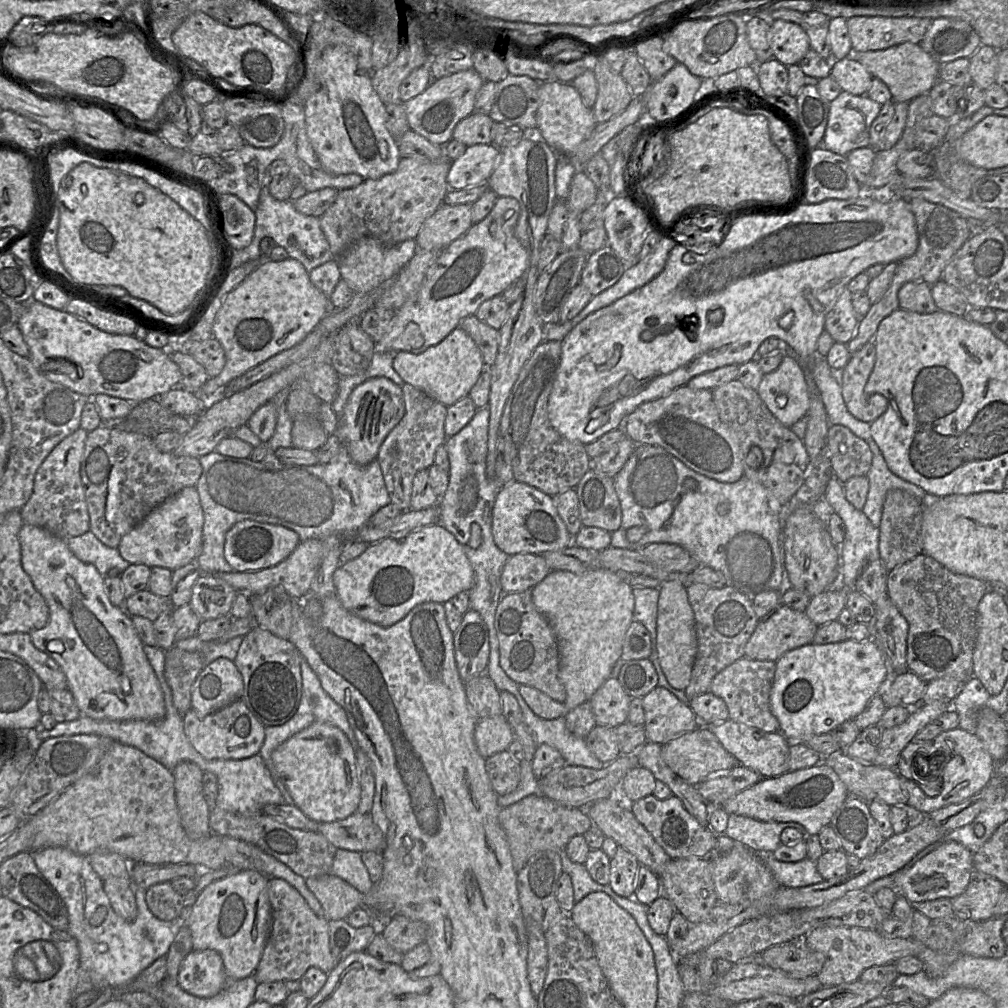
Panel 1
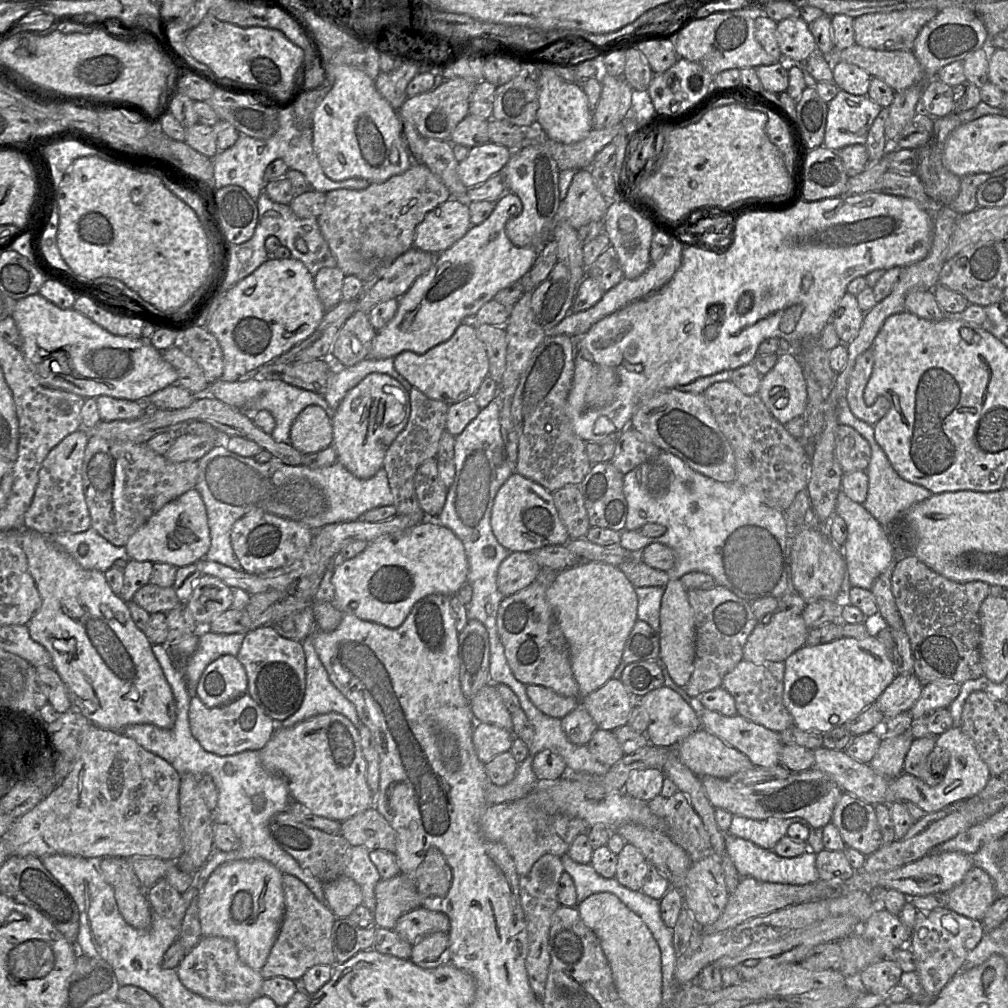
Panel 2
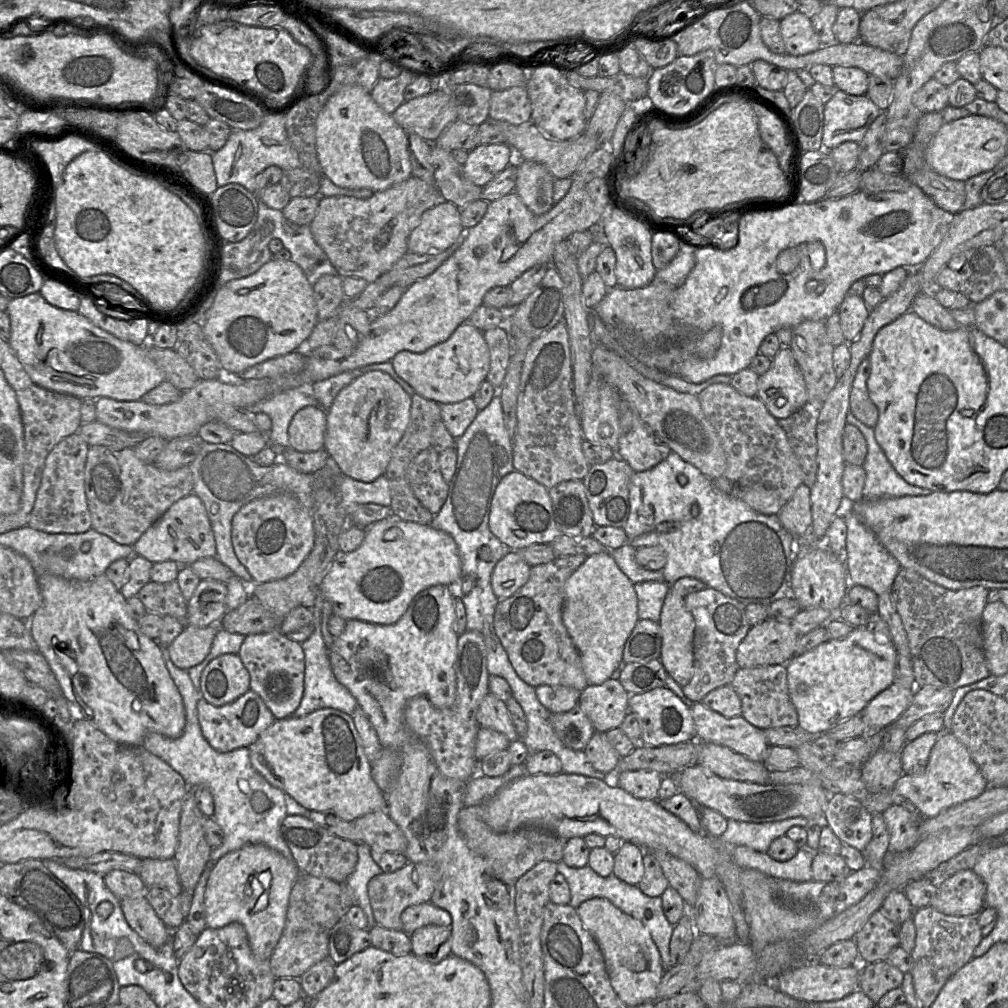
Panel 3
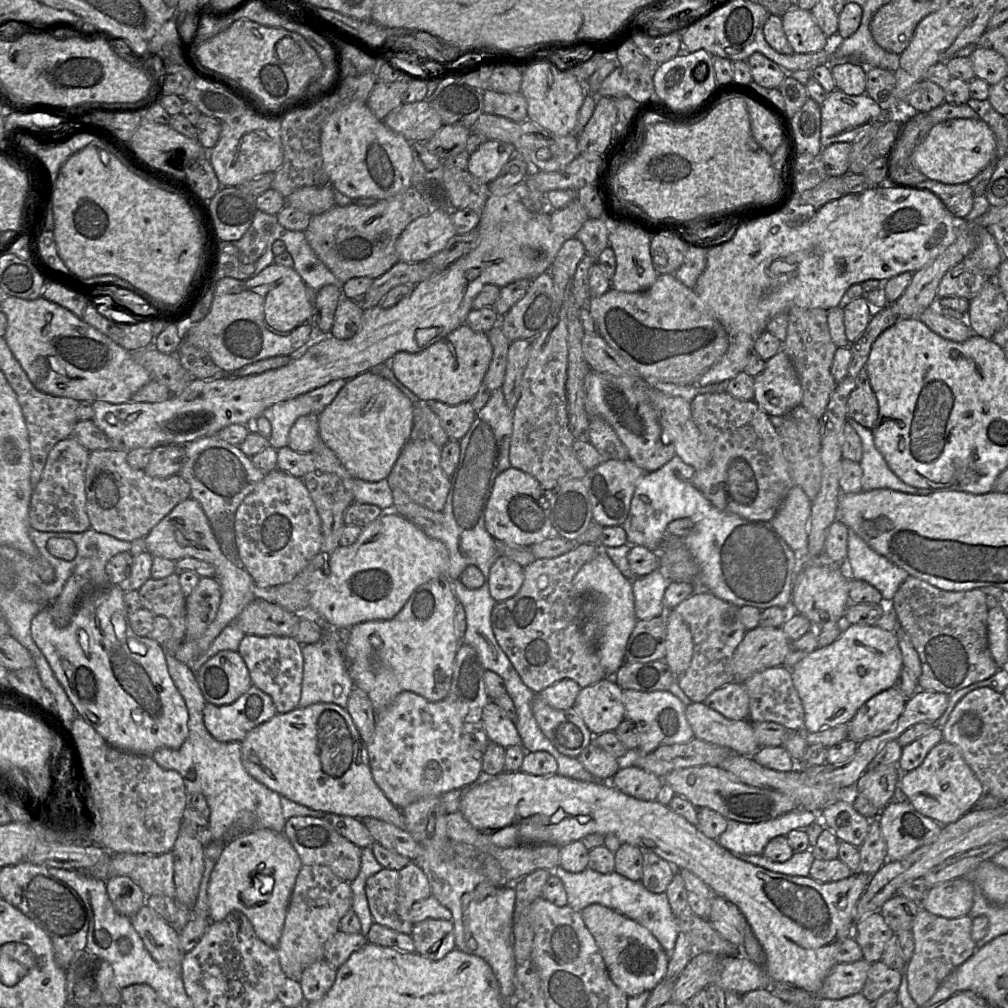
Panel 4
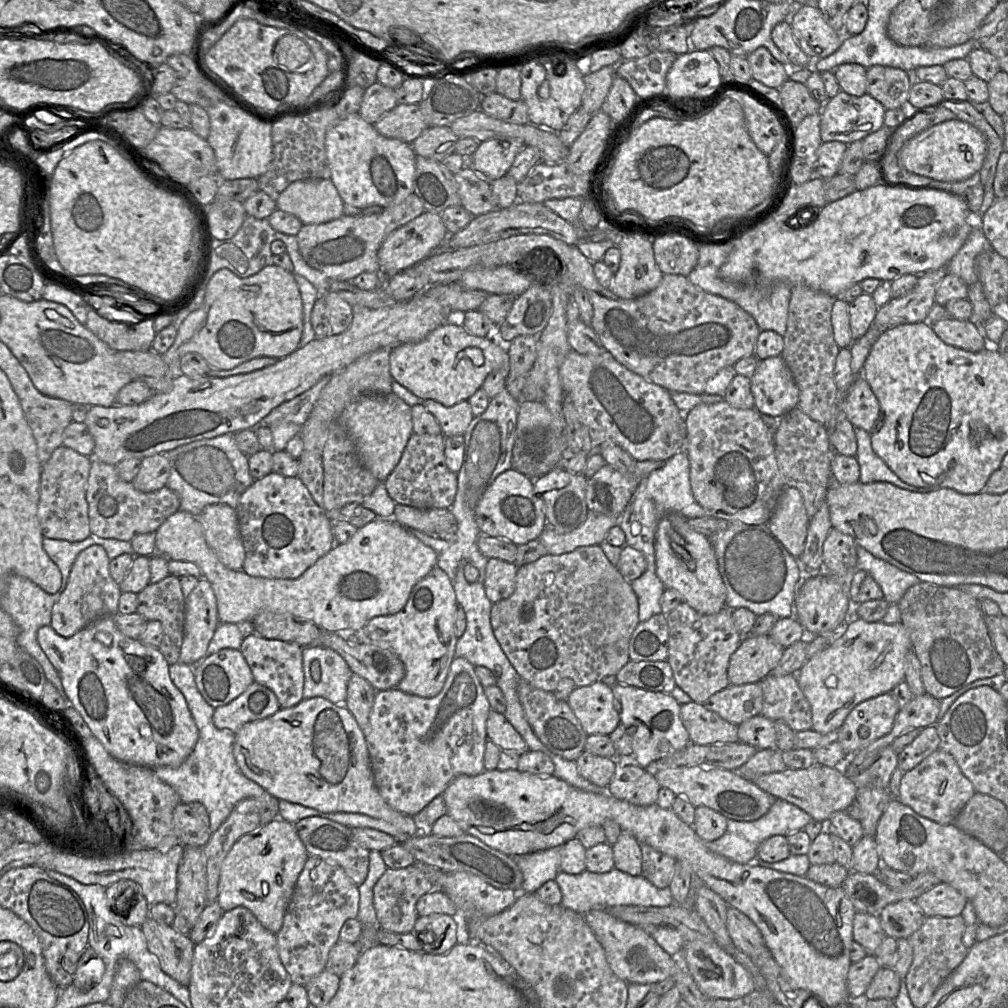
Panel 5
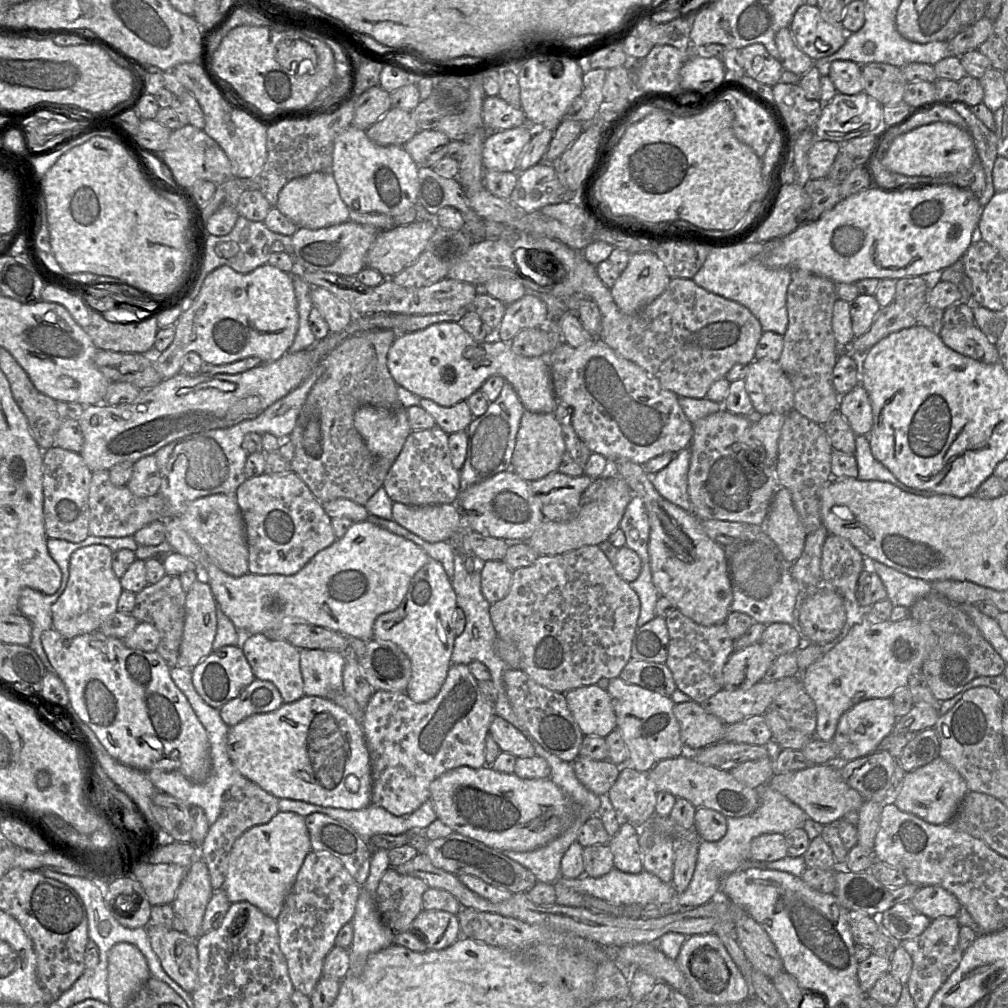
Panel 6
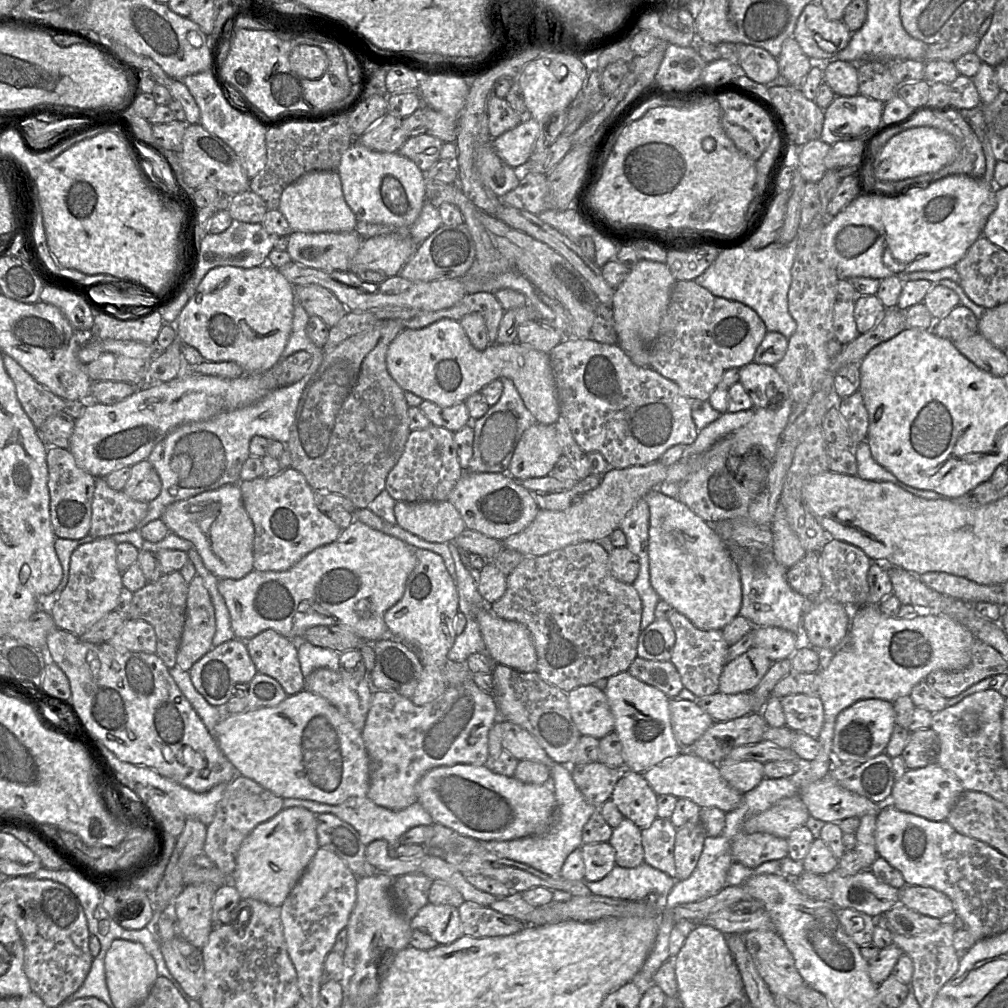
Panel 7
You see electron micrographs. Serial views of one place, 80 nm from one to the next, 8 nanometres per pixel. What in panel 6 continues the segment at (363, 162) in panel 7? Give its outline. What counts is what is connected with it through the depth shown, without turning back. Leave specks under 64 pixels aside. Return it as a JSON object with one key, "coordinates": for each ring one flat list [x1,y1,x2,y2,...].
{"coordinates":[[350,125,334,140,331,173,349,209,363,213,400,215,417,203,418,166,401,145,381,146]]}

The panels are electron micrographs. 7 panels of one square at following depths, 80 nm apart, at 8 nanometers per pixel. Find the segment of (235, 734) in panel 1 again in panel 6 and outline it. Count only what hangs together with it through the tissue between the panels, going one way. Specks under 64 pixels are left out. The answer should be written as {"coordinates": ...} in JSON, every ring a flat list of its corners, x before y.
{"coordinates":[[255,678,236,698,224,704,219,713,224,723,232,727,251,715,275,711,282,704,282,696,273,683]]}

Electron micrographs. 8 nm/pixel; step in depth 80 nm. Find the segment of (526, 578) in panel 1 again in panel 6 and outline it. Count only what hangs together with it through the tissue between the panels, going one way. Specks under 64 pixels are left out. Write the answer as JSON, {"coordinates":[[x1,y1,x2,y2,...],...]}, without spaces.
{"coordinates":[[503,560,486,561,481,571,481,592,490,604,506,597,513,570]]}

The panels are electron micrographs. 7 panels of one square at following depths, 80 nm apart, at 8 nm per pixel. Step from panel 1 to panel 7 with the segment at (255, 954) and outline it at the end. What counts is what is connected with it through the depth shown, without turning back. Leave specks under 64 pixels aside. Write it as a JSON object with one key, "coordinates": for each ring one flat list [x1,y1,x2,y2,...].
{"coordinates":[[302,807,282,809,272,819,257,825,242,842,231,883,242,899,255,899,281,907,320,848,316,815]]}

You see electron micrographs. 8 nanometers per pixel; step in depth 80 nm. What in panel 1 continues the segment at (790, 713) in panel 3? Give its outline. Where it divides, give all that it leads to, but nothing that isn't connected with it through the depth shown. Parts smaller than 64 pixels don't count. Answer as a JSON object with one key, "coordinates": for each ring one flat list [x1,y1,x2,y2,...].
{"coordinates":[[744,656,714,677,710,692,725,701,729,710,729,719,765,732,780,732,779,721,770,706,775,671,776,661,752,660]]}

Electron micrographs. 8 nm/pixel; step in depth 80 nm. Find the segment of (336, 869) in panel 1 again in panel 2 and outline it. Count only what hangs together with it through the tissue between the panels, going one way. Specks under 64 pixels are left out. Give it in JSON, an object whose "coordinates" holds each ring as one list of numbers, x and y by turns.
{"coordinates":[[363,846,351,847,343,875,359,886,362,893,362,905,373,913,375,910,374,888,381,878,369,858,369,852,370,850]]}

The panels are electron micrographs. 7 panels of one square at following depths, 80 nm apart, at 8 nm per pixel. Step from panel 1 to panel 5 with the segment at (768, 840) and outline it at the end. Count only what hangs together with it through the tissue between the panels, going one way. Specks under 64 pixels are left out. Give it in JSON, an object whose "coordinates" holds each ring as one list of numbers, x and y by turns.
{"coordinates":[[775,799,770,809,759,819,753,821,727,820,725,833,718,839,705,842,706,847,733,862,740,864,753,863,757,859,757,849,762,841,773,836,788,836,794,832,803,830,804,826,812,820,812,817,801,808,781,799]]}

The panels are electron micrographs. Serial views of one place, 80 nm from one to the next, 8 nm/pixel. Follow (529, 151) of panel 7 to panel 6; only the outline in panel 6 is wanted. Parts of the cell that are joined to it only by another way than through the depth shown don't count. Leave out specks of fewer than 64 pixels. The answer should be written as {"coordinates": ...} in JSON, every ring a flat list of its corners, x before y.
{"coordinates":[[529,124,490,132,483,145,485,171,516,172,518,159,533,135,534,129]]}

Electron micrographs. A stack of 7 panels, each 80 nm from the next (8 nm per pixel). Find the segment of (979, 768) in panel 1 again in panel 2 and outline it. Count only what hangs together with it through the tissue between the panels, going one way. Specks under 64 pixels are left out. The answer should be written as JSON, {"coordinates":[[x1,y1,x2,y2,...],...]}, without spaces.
{"coordinates":[[952,727,936,737,935,747,942,748,949,754,949,763,941,782,935,786,930,786,915,776,902,773,890,781,884,804,890,805,909,801,923,810,925,814,931,814,955,802,976,796,984,789,991,777,989,769,980,758,973,741,960,728]]}

